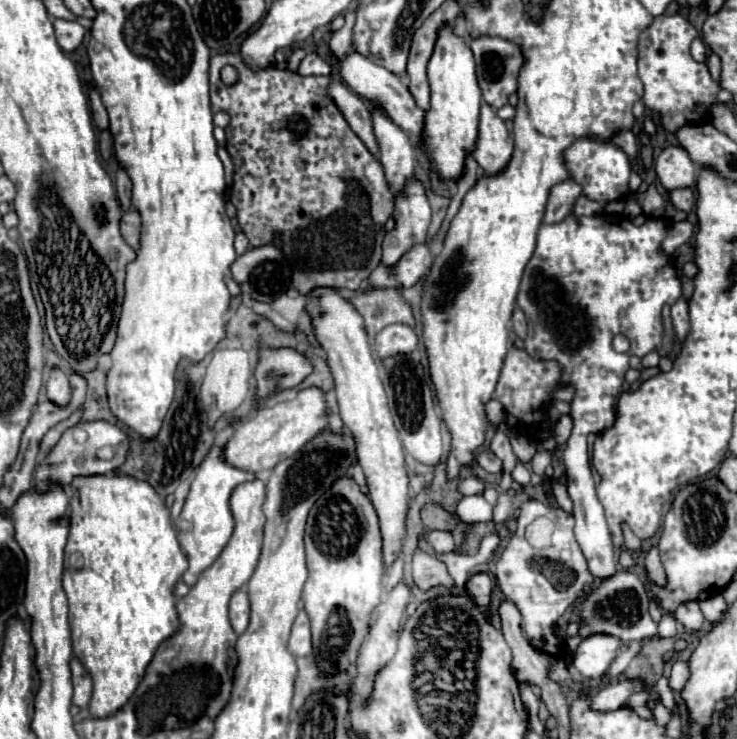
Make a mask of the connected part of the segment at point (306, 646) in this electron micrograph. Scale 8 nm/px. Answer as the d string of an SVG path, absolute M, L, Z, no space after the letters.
M301 609L289 637L289 651L293 651L295 657L305 657L313 653L313 643L311 643L311 629L309 629L309 617Z

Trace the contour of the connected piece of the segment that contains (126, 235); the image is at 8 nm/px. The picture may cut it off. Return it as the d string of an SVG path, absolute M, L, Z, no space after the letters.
M131 207L121 217L121 235L133 249L139 247L139 229L141 229L141 215L135 207Z

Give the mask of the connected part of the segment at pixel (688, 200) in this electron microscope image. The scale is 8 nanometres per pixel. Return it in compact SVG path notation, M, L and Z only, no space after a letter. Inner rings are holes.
M683 187L683 189L675 189L671 191L671 201L677 209L681 211L691 211L693 209L693 203L695 203L695 195L693 195L693 189L691 187Z

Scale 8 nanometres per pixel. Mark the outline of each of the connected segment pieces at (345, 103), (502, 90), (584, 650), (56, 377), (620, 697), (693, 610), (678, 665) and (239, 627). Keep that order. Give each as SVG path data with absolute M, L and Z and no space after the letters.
M335 79L327 87L327 95L337 105L337 109L343 113L349 127L367 145L367 149L371 153L377 153L377 141L375 141L375 133L373 133L373 117L369 115L367 103L359 95L353 95L353 91L347 85L343 85L341 81L335 81Z
M477 37L469 41L469 49L473 51L473 57L477 63L477 79L483 93L483 101L495 109L507 105L509 95L517 91L517 75L525 61L521 47L501 37Z
M591 635L575 649L569 667L585 679L599 679L619 653L617 647L621 645L623 643L619 639L613 639L611 635Z
M53 369L49 375L49 383L47 383L47 397L51 401L55 401L57 405L67 405L71 399L71 389L69 389L69 379L63 371Z
M623 681L623 683L613 683L605 689L599 689L593 699L591 699L591 709L593 711L615 711L621 709L627 701L627 697L633 691L641 691L645 685L641 681Z
M697 601L681 603L673 615L677 617L677 621L681 621L685 625L685 629L691 629L691 631L699 631L701 625L703 625L703 621L705 621L705 617L703 617Z
M675 661L673 663L673 671L669 677L669 685L673 691L681 691L685 687L685 683L689 681L691 669L689 669L689 661Z
M239 589L233 593L233 599L229 603L229 619L237 635L241 635L249 625L249 599L247 591Z

